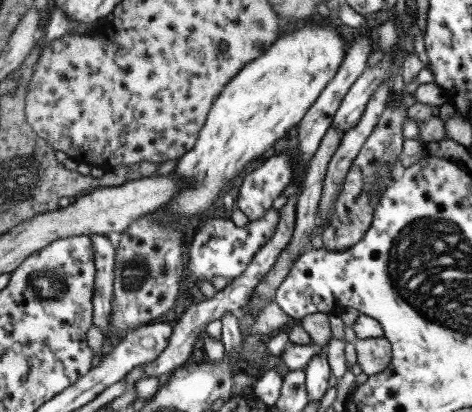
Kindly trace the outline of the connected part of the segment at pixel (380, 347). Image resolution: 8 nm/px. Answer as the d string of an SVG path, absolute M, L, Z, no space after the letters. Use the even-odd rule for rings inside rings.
M383 337L354 339L352 341L356 353L356 365L362 373L370 377L385 370L390 363L390 343Z

